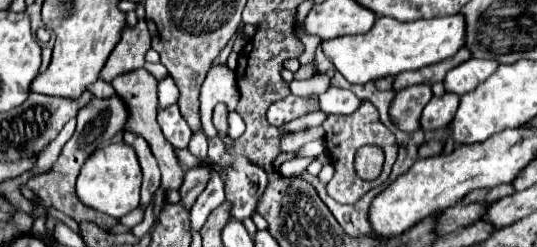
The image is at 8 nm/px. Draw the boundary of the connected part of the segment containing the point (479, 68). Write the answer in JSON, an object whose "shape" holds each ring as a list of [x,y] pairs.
{"shape":[[[471,58],[463,64],[459,64],[457,68],[449,70],[443,84],[447,92],[455,92],[455,94],[467,94],[471,90],[475,90],[481,82],[485,82],[495,70],[499,68],[497,62],[493,62],[493,58]]]}

